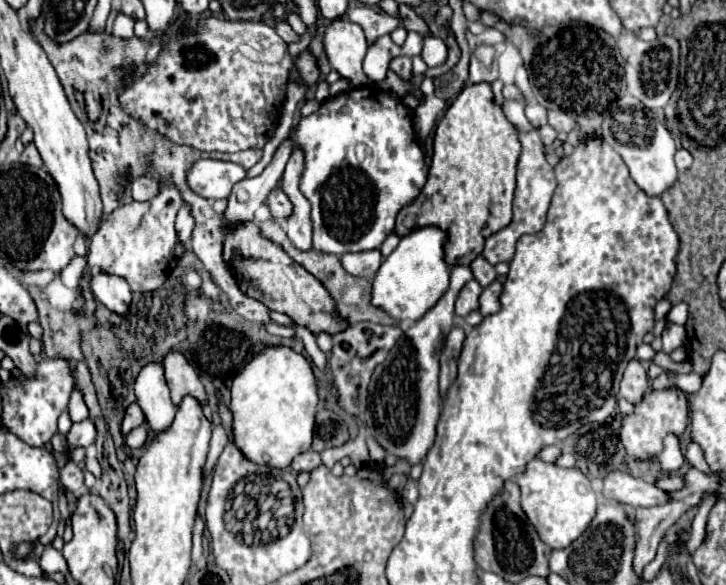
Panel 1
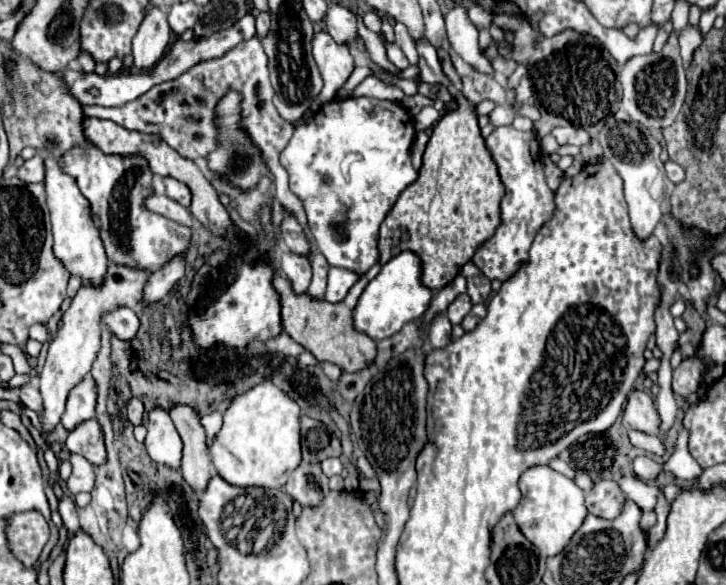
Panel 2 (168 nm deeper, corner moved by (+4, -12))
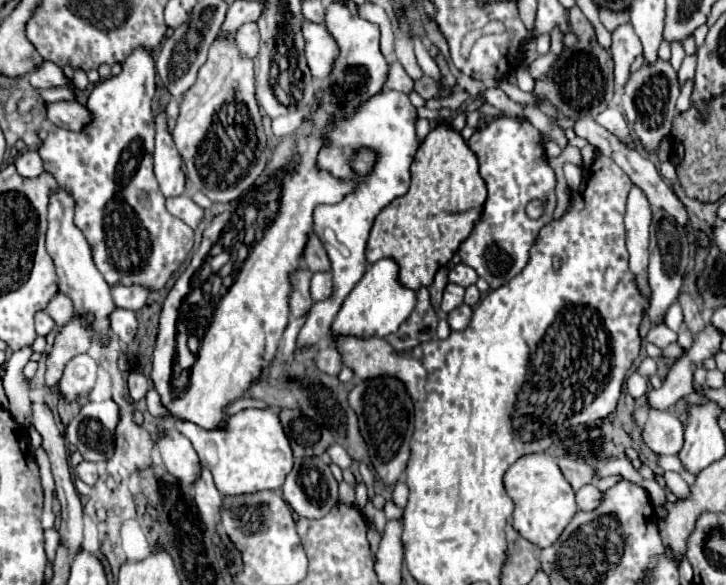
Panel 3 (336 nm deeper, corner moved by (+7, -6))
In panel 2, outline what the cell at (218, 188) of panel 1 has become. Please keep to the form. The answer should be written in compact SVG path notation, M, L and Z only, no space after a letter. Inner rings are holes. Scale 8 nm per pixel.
M164 178L164 184L166 184L166 194L176 200L178 204L184 204L186 208L190 208L190 202L192 202L192 192L188 190L186 184L180 184L180 180L176 178Z

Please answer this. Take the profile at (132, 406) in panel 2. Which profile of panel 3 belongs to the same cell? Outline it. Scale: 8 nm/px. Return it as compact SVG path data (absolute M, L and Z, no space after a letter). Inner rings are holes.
M141 370L131 372L129 378L127 378L127 382L129 382L129 396L135 402L141 400L141 398L145 398L145 392L149 390L149 384L147 384L147 376Z

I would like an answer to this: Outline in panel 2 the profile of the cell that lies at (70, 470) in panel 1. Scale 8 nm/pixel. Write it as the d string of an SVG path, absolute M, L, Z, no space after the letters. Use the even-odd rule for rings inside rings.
M70 454L70 462L72 462L72 476L66 480L66 490L70 496L76 496L80 492L90 492L94 486L94 472L92 472L92 464L88 464L84 458L80 458L78 454Z

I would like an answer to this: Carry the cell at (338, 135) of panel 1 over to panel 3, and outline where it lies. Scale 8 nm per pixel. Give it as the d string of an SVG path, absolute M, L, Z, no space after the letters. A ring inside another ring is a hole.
M385 90L371 100L367 100L351 118L347 120L337 120L333 118L333 128L327 134L329 146L325 146L319 152L317 164L325 170L329 170L337 178L353 178L353 170L349 168L349 156L367 146L377 150L379 160L373 168L373 172L365 178L359 180L357 190L347 194L343 202L333 204L333 206L317 206L315 210L315 234L321 238L329 260L331 260L331 274L333 274L333 294L323 300L315 302L313 308L307 314L307 320L297 336L297 348L309 348L317 344L323 336L329 334L333 318L337 316L345 296L353 290L353 286L361 280L365 274L365 244L369 238L369 230L373 226L375 216L391 204L395 198L403 196L409 190L411 184L411 174L409 166L413 162L413 156L417 152L419 140L415 134L415 120L417 120L417 110L409 102L407 94L395 92L395 90Z

